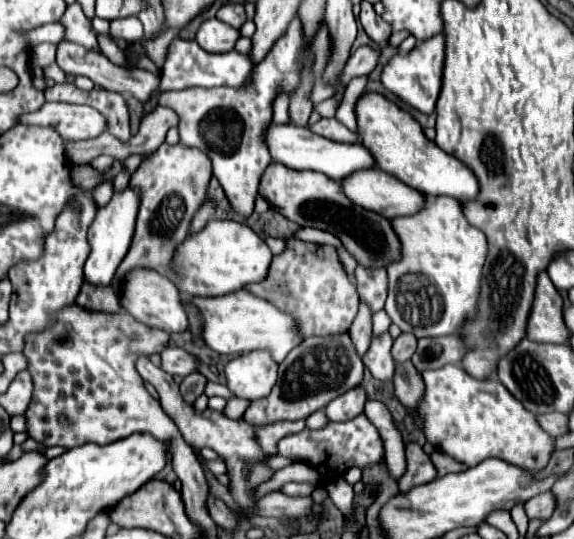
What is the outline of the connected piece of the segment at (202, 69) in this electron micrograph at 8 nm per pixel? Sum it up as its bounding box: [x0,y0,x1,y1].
[161,36,253,90]

